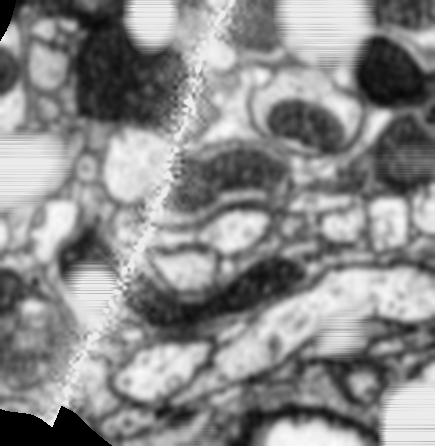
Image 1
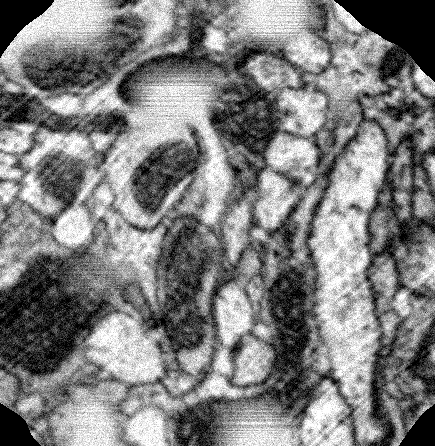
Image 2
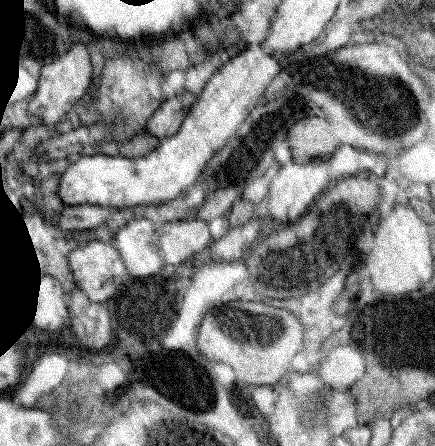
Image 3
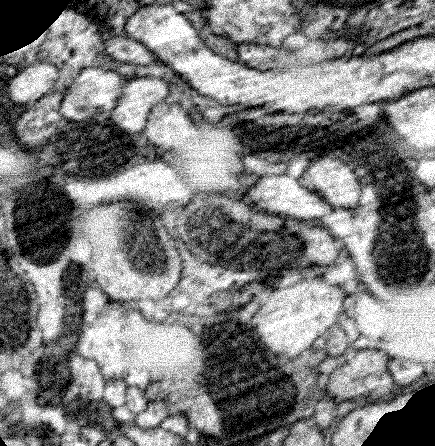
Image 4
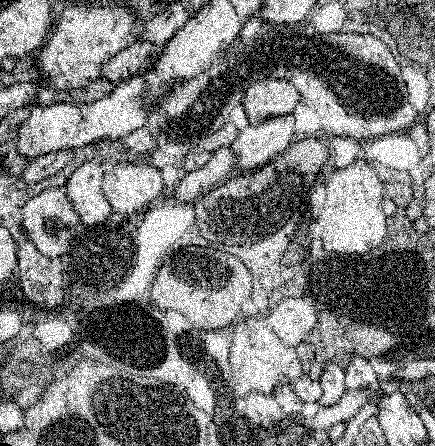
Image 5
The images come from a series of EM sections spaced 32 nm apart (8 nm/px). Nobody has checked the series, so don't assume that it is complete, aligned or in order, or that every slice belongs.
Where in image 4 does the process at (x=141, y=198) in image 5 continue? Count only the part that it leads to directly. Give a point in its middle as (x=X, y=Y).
(x=168, y=127)

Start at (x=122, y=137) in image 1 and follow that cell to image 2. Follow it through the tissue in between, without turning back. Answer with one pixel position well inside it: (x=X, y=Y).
(x=117, y=344)

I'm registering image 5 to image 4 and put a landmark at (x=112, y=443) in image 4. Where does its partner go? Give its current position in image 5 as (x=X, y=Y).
(x=327, y=438)

